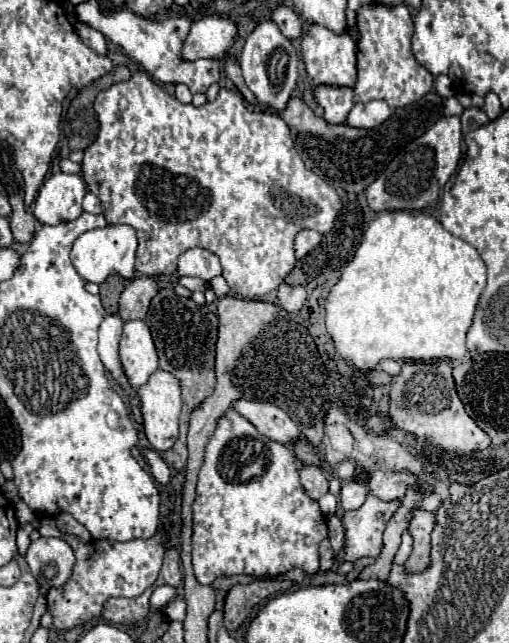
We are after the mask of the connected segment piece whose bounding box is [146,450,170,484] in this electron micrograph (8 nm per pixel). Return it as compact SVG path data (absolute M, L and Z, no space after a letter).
M146 450L146 458L148 458L148 464L150 464L150 470L152 470L154 478L160 484L166 484L168 478L170 478L170 468L166 466L166 462L154 450Z

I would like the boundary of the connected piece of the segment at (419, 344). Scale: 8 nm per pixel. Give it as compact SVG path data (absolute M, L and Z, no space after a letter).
M386 210L370 222L352 262L330 290L326 302L326 328L334 340L336 352L362 372L376 368L378 362L386 358L462 360L466 354L466 332L472 324L484 286L486 264L474 246L452 236L430 214Z

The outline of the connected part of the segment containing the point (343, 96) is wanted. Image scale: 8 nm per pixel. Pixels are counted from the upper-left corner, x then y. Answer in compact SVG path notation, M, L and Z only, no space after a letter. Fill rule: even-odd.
M316 86L314 98L318 100L322 108L322 118L328 124L344 124L350 108L354 106L352 102L352 88L336 88L336 86Z

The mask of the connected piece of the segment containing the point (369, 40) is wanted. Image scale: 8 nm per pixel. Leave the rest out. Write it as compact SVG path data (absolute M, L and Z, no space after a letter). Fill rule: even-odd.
M364 6L358 14L358 30L358 80L354 86L354 102L384 100L390 108L402 108L418 102L432 90L434 76L424 66L420 66L410 52L414 24L408 6Z

